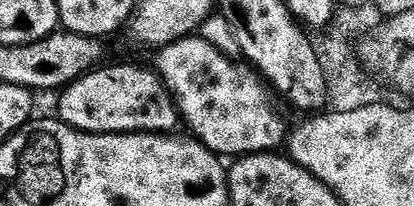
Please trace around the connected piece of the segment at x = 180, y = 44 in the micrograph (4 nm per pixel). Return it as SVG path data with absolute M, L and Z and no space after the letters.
M184 38L168 48L158 49L159 57L153 65L159 79L174 96L182 123L195 131L194 139L220 158L278 149L287 128L264 81L254 71L242 72L237 65L230 64L210 40L195 39Z

